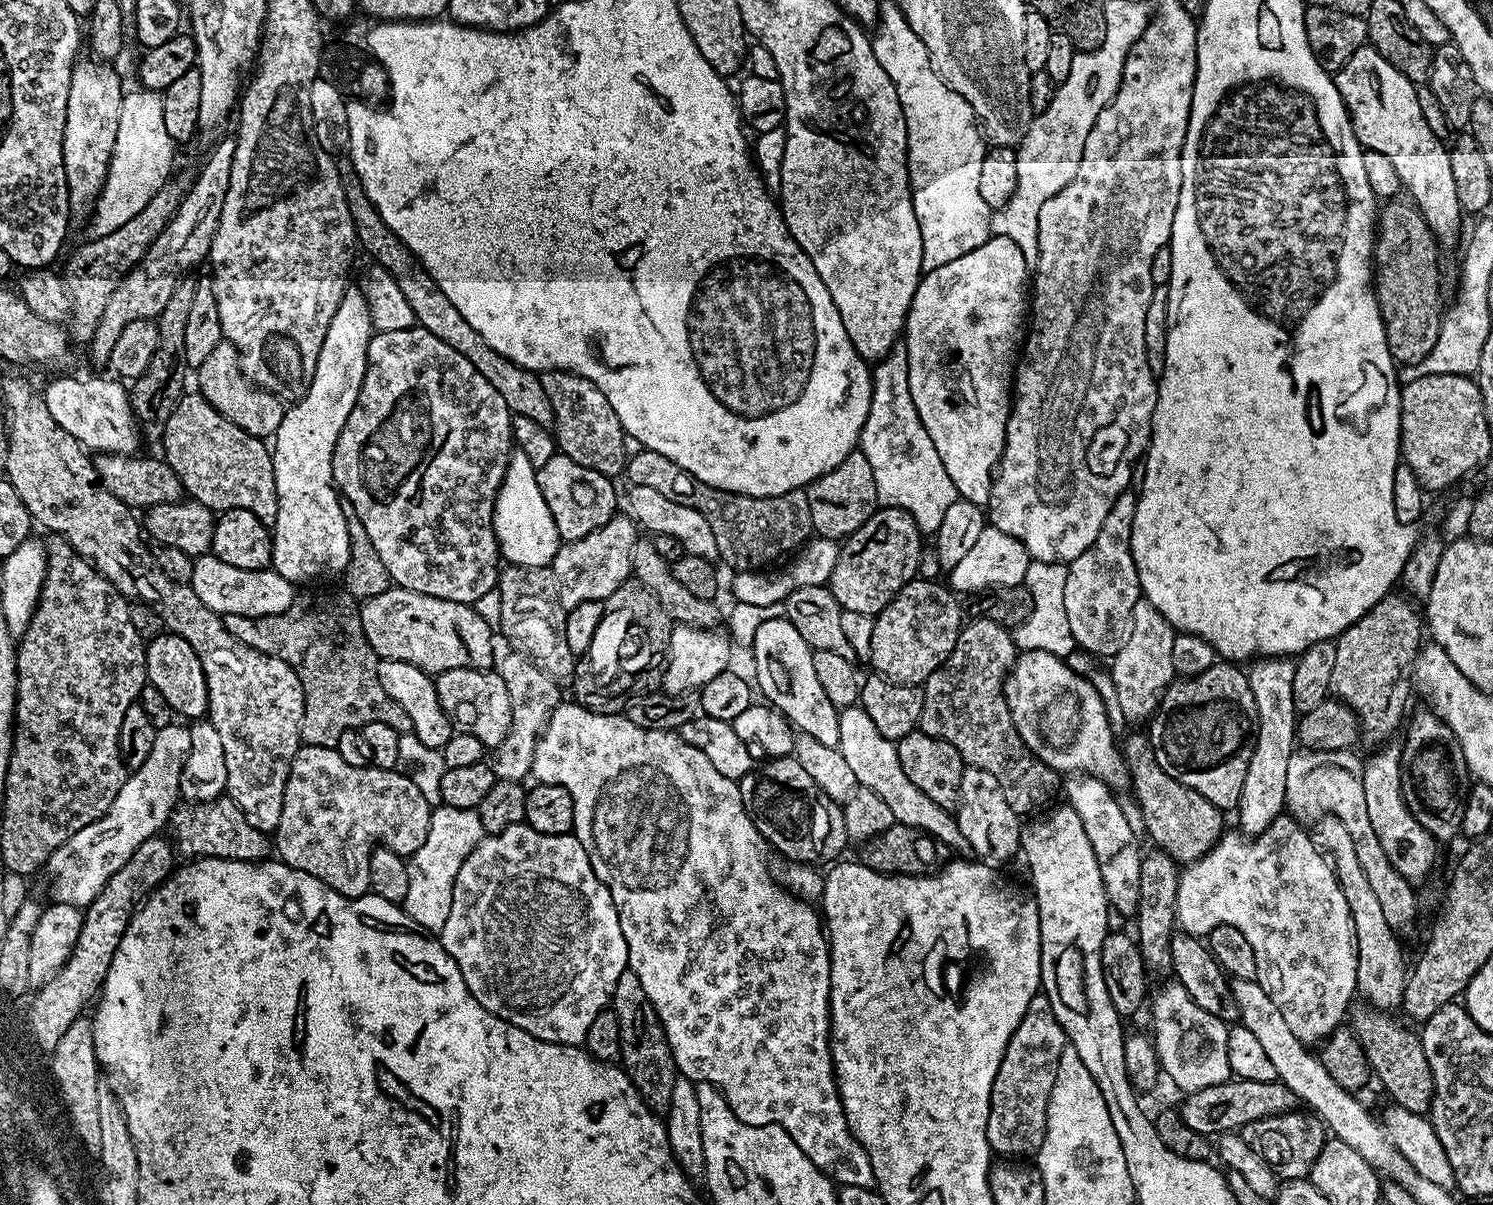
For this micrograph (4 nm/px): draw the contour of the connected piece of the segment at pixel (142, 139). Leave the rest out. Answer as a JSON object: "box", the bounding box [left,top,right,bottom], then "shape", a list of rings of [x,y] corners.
{"box":[90,90,174,237],"shape":[[[143,90],[130,91],[123,97],[119,115],[118,136],[115,139],[112,160],[108,163],[108,176],[104,188],[96,200],[95,209],[90,217],[93,237],[110,234],[110,230],[118,230],[118,226],[126,226],[158,190],[169,183],[168,175],[172,172],[172,151],[174,145],[170,134],[166,134],[166,126],[162,119],[162,95]]]}

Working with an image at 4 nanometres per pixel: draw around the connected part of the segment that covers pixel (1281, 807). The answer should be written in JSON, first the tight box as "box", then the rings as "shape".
{"box":[1238,658,1298,838],"shape":[[[1260,658],[1252,666],[1246,675],[1258,710],[1256,745],[1250,756],[1250,766],[1246,768],[1246,782],[1242,782],[1238,805],[1239,831],[1249,838],[1260,836],[1285,811],[1286,770],[1298,744],[1298,713],[1294,706],[1295,663],[1288,658]]]}

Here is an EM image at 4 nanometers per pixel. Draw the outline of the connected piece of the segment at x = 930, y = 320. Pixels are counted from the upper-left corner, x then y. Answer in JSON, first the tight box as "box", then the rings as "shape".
{"box":[906,236,1030,505],"shape":[[[993,236],[978,250],[970,250],[970,254],[962,254],[962,258],[954,258],[954,262],[946,262],[946,266],[938,266],[938,270],[924,272],[912,305],[908,311],[906,325],[906,343],[908,346],[908,381],[910,382],[910,398],[918,410],[918,418],[922,418],[922,426],[926,426],[926,434],[930,434],[930,442],[934,442],[934,450],[938,450],[938,458],[942,458],[942,466],[946,466],[946,474],[950,474],[950,482],[954,482],[959,499],[968,500],[971,504],[987,505],[992,496],[992,481],[1000,463],[1000,455],[1004,452],[1008,417],[1012,415],[1014,399],[1014,369],[1026,339],[1026,329],[1030,324],[1030,266],[1026,258],[1022,258],[1022,250],[1018,250],[1015,242],[1005,236]]]}

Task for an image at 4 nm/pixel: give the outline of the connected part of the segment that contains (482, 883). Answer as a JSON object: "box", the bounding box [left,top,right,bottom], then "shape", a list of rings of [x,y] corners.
{"box":[438,823,628,1045],"shape":[[[526,823],[510,826],[510,830],[485,835],[480,845],[468,855],[466,862],[462,862],[462,870],[458,870],[458,878],[454,882],[450,918],[446,918],[446,926],[442,926],[438,939],[441,946],[450,954],[450,958],[454,958],[458,970],[462,970],[462,978],[470,994],[474,994],[474,998],[478,998],[478,1002],[486,1010],[538,1038],[549,1040],[551,1044],[583,1045],[586,1030],[590,1030],[590,1022],[594,1022],[594,1018],[598,1018],[598,1014],[609,1007],[614,986],[620,975],[628,968],[628,947],[626,938],[622,938],[618,910],[610,898],[610,890],[598,878],[598,874],[594,874],[582,842],[578,842],[574,834],[567,836],[542,834]]]}

